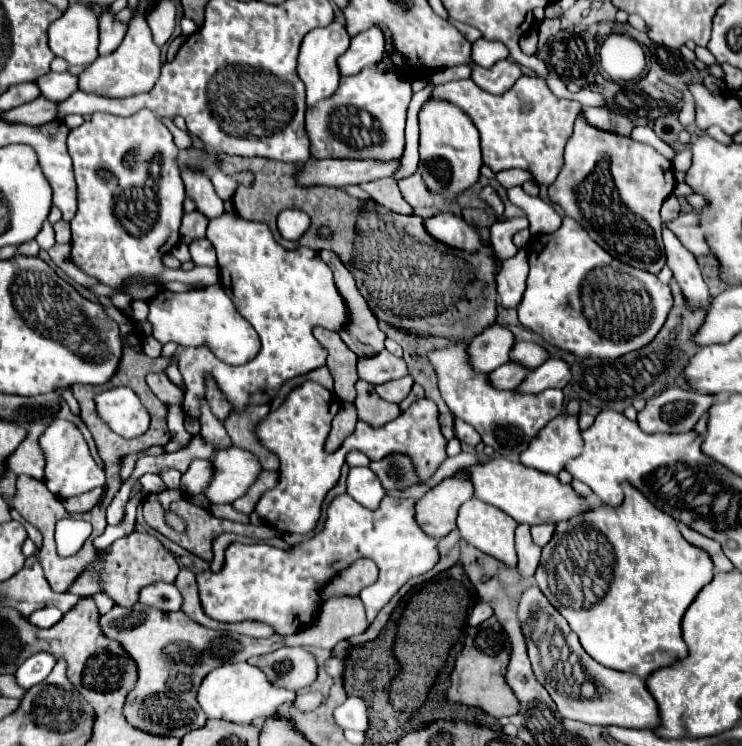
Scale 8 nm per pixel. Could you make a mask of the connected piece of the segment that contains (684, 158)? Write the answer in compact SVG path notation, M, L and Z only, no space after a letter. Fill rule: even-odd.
M688 148L680 150L680 152L674 156L672 164L674 164L674 170L678 170L678 172L686 172L686 170L690 168L690 164L692 164L692 154L690 154L690 150L688 150Z

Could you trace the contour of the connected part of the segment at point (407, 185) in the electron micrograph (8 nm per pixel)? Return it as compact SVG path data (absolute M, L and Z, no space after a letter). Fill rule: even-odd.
M414 172L412 176L398 180L398 186L400 186L402 198L404 198L410 206L420 208L420 206L432 206L432 204L434 204L434 194L426 188L420 172Z

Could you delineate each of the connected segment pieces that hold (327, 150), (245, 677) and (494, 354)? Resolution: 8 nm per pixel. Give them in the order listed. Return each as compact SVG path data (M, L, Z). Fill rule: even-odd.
M372 64L358 76L342 78L338 92L334 92L330 100L322 100L306 112L312 158L400 158L404 152L404 126L410 98L410 82L398 72L380 72L378 64ZM362 110L372 116L372 124L362 124Z
M248 662L224 664L224 666L212 670L204 678L204 682L198 690L198 702L204 708L204 712L208 714L208 718L222 718L222 720L236 722L236 724L250 724L256 720L264 722L278 710L278 706L292 702L294 698L296 698L296 692L270 684L268 676L260 668L250 666Z
M490 324L484 328L482 334L474 336L468 352L470 352L470 364L478 372L494 372L500 364L506 364L510 360L510 348L514 346L514 334L500 324Z

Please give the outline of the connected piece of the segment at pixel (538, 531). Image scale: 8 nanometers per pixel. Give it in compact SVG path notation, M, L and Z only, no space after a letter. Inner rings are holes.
M540 524L540 526L532 526L530 532L532 532L532 540L538 546L546 546L554 534L554 526L552 524Z

